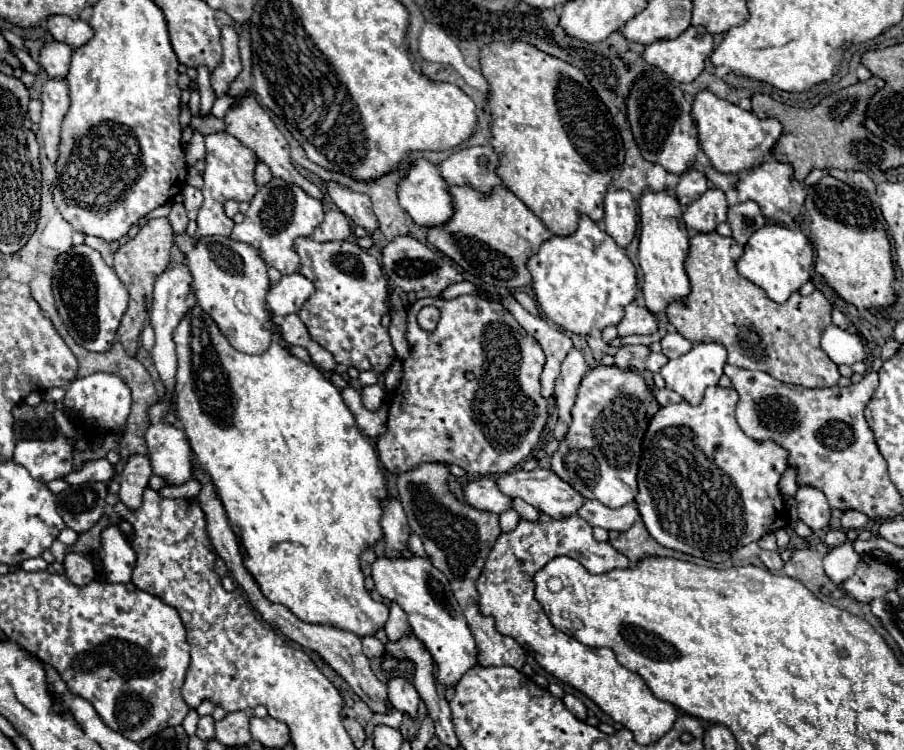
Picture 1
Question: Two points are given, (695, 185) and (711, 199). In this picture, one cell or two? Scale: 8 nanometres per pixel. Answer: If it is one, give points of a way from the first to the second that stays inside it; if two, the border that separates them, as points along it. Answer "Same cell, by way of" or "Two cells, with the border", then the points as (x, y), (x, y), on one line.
Two cells, with the border (684, 208), (688, 206), (688, 204), (692, 204), (694, 200), (700, 198), (700, 196), (704, 194), (706, 190), (710, 189), (710, 186)

